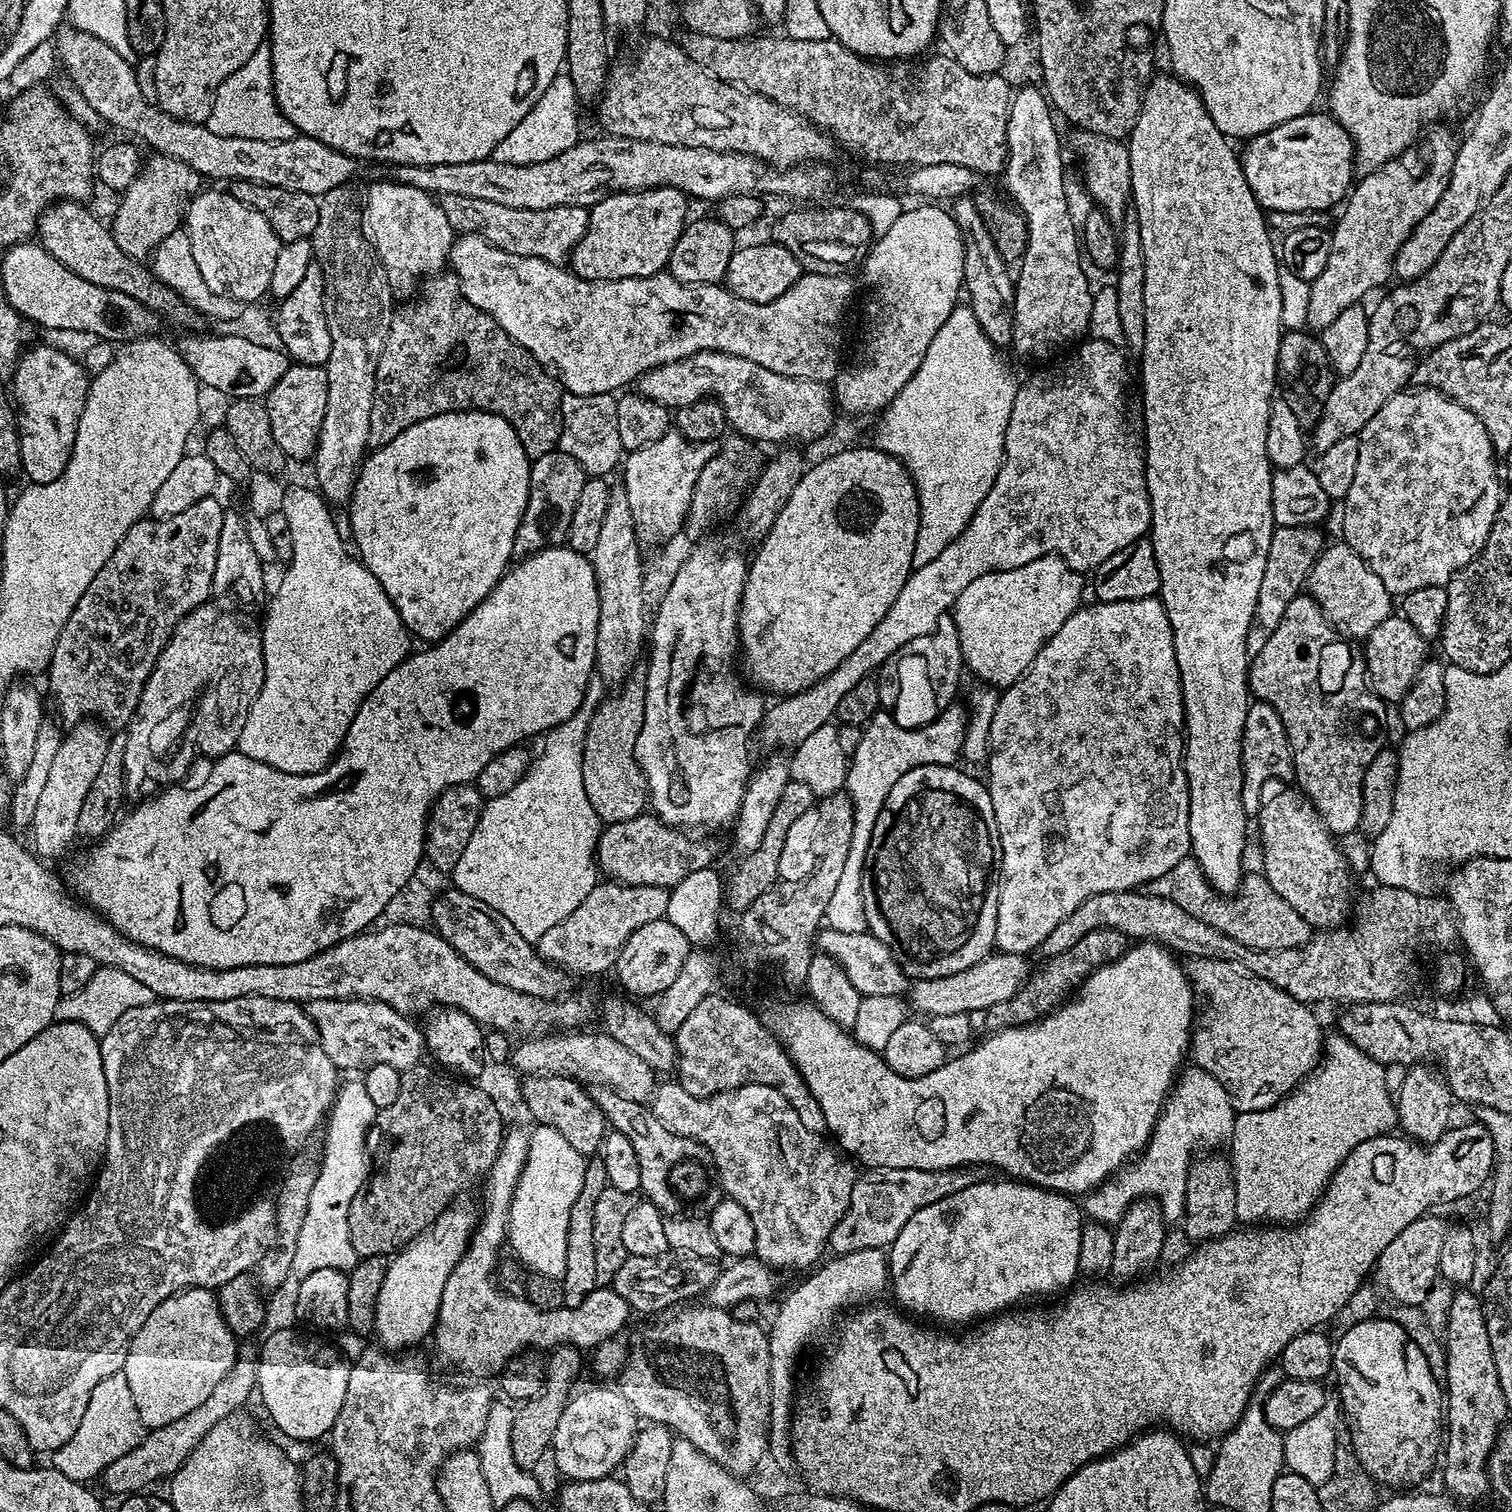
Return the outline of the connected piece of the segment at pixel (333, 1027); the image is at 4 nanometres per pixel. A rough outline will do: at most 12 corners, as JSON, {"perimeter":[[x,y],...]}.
{"perimeter":[[381,1000],[306,1011],[337,1070],[413,1068],[424,1036]]}

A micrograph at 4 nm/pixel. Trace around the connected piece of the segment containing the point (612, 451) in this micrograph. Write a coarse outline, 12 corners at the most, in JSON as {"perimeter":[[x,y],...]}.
{"perimeter":[[565,393],[557,449],[590,478],[624,456],[611,393]]}

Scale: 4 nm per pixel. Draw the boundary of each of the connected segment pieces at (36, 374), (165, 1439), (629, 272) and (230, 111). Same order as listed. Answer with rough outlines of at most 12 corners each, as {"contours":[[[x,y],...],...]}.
{"contours":[[[48,344],[10,377],[23,475],[60,477],[90,376]],[[241,1363],[198,1410],[151,1429],[105,1466],[116,1498],[171,1478],[202,1438],[256,1392]],[[667,190],[591,205],[582,280],[650,276],[684,229]],[[260,44],[216,87],[207,131],[277,143],[297,135]]]}

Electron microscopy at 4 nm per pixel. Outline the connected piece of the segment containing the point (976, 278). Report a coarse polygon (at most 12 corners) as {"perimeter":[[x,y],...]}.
{"perimeter":[[976,201],[952,217],[964,239],[967,303],[997,346],[1011,345],[1016,286]]}

